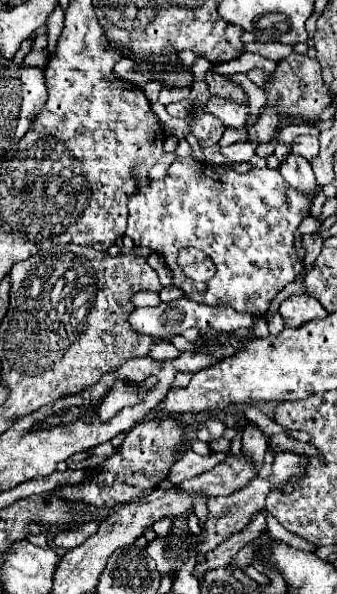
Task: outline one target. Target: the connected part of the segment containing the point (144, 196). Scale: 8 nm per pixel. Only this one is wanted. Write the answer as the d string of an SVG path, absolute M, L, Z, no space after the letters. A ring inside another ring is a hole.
M177 158L169 166L165 178L153 180L149 186L141 186L129 200L127 236L131 236L137 246L147 246L163 256L173 274L173 286L181 288L187 298L207 306L229 306L237 312L263 316L271 300L303 272L303 260L297 258L293 242L299 224L309 216L309 206L309 198L291 188L279 170L265 166L251 168L249 172L237 172L235 168L215 166L195 158ZM189 246L205 252L215 262L217 272L209 282L193 282L177 266L177 252Z

